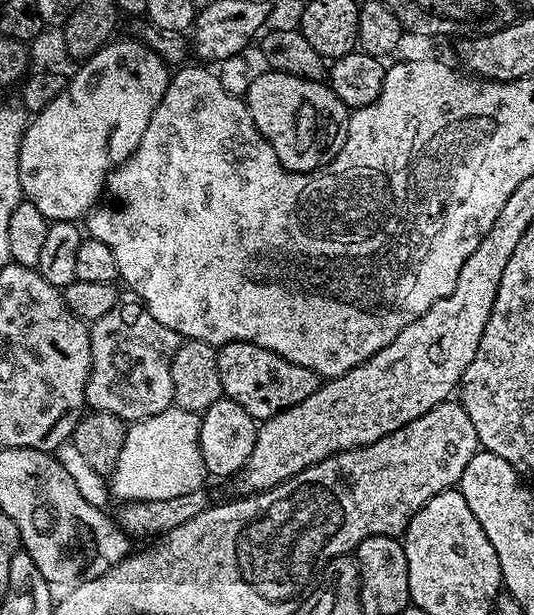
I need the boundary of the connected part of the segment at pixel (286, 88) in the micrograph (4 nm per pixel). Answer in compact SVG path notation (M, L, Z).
M260 71L253 78L247 95L247 109L257 130L271 143L277 158L291 172L315 172L337 158L347 141L349 110L326 83L300 76Z

